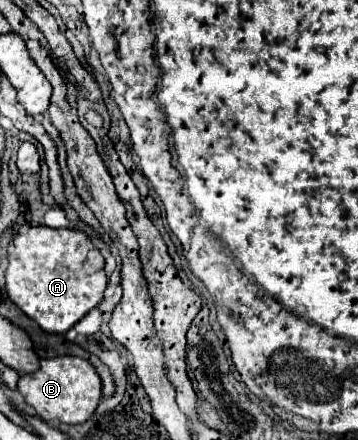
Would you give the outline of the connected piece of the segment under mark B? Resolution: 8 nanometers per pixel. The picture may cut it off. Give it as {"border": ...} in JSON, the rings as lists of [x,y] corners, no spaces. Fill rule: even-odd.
{"border":[[[56,356],[50,360],[40,360],[40,370],[24,374],[18,382],[18,390],[24,396],[26,404],[32,406],[42,420],[84,424],[98,406],[102,394],[102,382],[96,368],[88,360],[76,356]]]}

